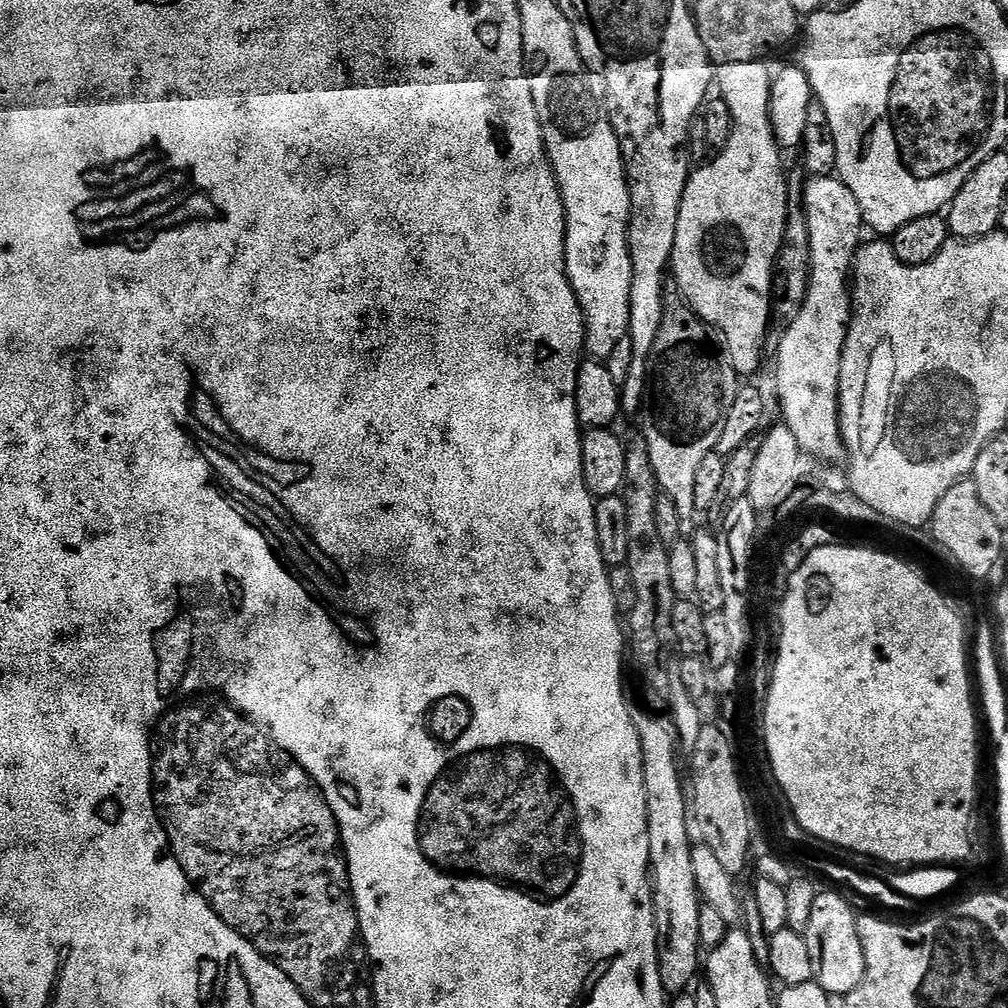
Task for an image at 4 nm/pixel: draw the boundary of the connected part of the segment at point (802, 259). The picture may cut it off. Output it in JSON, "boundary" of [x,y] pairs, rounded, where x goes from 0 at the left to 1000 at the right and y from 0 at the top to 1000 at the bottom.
{"boundary":[[[783,170],[782,180],[782,215],[780,216],[780,228],[776,232],[776,244],[772,248],[770,265],[768,267],[768,282],[772,289],[766,299],[766,316],[762,319],[761,348],[768,351],[788,315],[792,315],[796,304],[800,300],[802,282],[806,279],[806,253],[804,252],[804,226],[802,213],[798,207],[798,188],[800,175],[797,170]]]}

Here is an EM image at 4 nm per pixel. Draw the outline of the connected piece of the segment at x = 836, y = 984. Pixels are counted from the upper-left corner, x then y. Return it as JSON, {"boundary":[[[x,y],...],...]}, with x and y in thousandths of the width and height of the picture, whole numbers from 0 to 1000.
{"boundary":[[[814,884],[808,893],[804,919],[797,930],[800,938],[804,938],[804,950],[810,959],[808,971],[822,988],[840,988],[859,966],[859,946],[851,931],[850,908],[850,902],[845,902],[829,885]]]}

